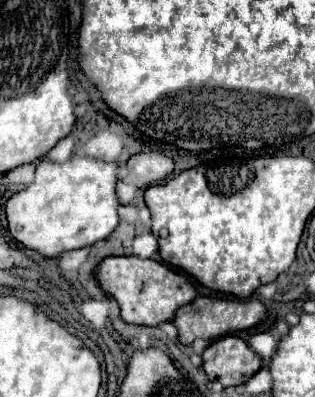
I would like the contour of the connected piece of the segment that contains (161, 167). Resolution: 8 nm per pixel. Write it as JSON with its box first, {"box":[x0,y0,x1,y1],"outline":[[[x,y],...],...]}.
{"box":[126,153,174,187],"outline":[[[138,153],[128,159],[126,181],[136,187],[150,187],[174,171],[174,161],[162,153]]]}

